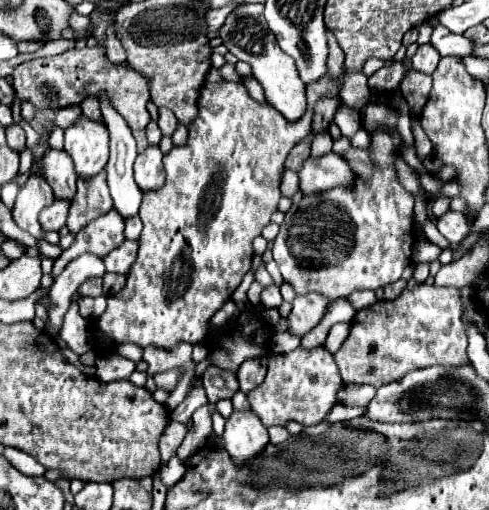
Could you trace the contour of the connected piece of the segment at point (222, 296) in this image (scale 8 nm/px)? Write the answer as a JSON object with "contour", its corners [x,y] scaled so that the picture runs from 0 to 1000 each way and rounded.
{"contour":[[[661,153],[648,169],[628,169],[632,216],[628,224],[591,243],[554,204],[521,200],[497,165],[481,161],[423,161],[407,188],[407,227],[387,247],[387,275],[378,286],[358,286],[337,310],[342,365],[317,376],[292,380],[292,400],[284,412],[292,455],[280,471],[280,510],[272,514],[260,557],[239,580],[219,580],[219,608],[200,624],[190,645],[190,663],[209,675],[213,667],[235,671],[272,671],[288,682],[317,678],[333,686],[354,686],[370,671],[411,675],[423,671],[431,682],[427,710],[452,725],[485,729],[489,718],[509,702],[538,702],[550,694],[546,678],[530,678],[517,671],[517,659],[538,647],[550,655],[558,643],[534,620],[513,608],[497,608],[485,624],[476,663],[444,663],[427,655],[427,631],[436,616],[468,588],[481,573],[485,557],[493,557],[497,541],[513,525],[517,510],[517,471],[534,459],[534,451],[554,435],[554,420],[566,412],[566,396],[575,392],[571,357],[583,337],[583,310],[603,282],[611,282],[636,259],[636,227],[644,200],[669,184],[673,176],[693,176],[697,157],[681,169],[677,153]]]}

